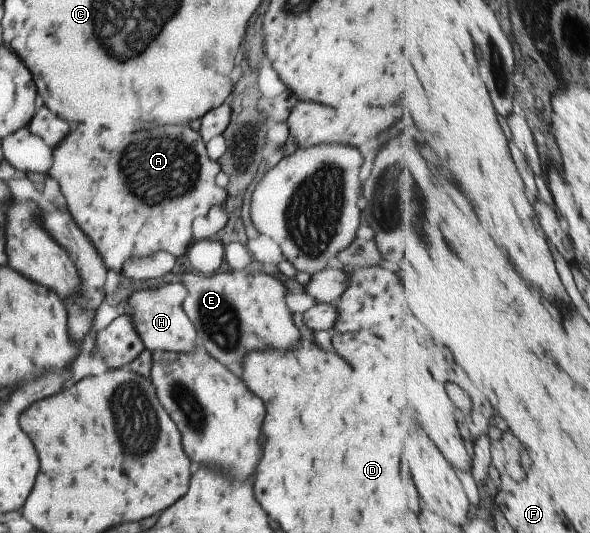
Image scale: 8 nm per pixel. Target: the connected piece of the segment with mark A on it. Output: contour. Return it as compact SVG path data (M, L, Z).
M78 125L54 151L54 167L50 169L50 175L58 181L70 215L74 219L82 219L76 223L90 237L106 267L121 275L122 267L130 259L150 257L156 251L168 251L175 258L186 254L194 241L194 219L206 217L212 207L223 205L227 197L227 191L216 185L216 175L220 173L219 161L210 159L200 133L178 125L154 127L150 131L122 137L120 149L108 151L104 159L98 159L98 153L94 153L94 159L88 159L88 153L94 147L92 137L94 131L90 131L88 125Z

